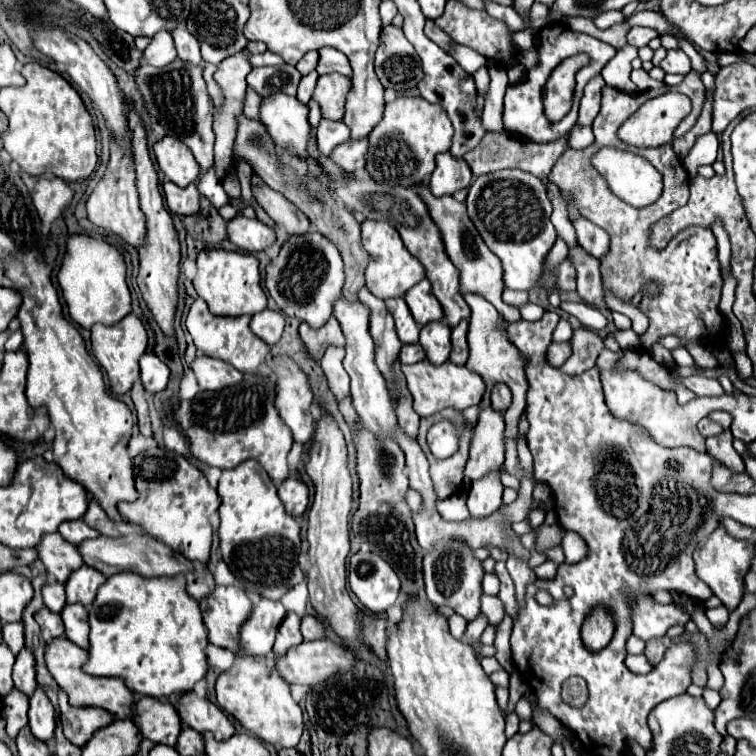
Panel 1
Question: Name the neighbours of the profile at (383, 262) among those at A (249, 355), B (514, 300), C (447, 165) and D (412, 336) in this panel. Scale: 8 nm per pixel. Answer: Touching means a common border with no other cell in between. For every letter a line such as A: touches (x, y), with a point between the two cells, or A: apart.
A: apart
B: apart
C: apart
D: touches (393, 297)

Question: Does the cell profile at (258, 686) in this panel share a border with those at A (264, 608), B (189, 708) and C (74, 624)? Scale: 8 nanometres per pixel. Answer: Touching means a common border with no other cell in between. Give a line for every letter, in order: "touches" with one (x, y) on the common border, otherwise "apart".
A: touches (256, 656)
B: touches (224, 710)
C: apart

